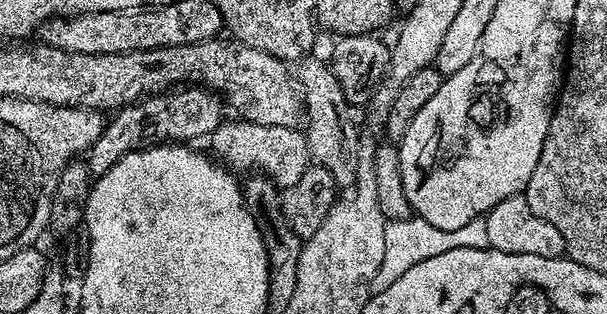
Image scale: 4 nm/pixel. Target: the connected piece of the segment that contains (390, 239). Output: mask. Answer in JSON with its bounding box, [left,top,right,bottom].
[373,215,491,292]

